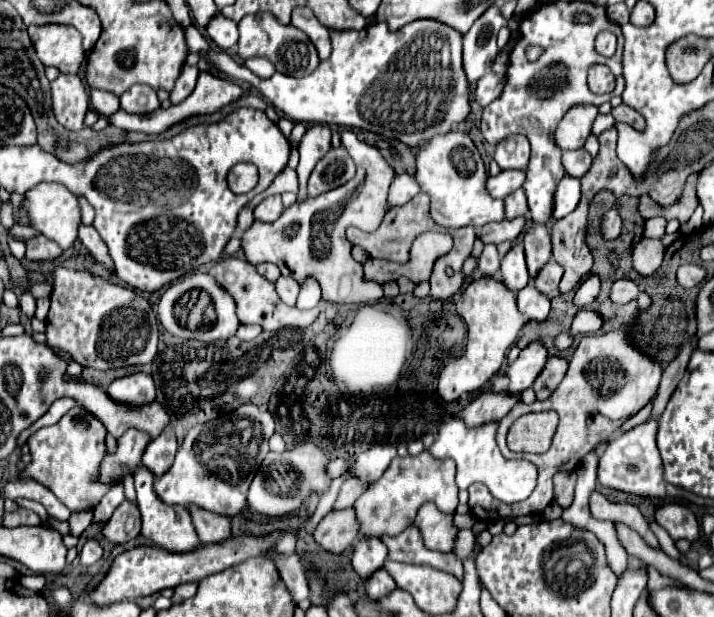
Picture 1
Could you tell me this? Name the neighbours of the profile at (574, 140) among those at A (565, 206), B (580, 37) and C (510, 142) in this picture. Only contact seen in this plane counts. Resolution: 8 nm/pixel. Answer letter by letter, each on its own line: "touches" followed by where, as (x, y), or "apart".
A: apart
B: touches (563, 116)
C: apart

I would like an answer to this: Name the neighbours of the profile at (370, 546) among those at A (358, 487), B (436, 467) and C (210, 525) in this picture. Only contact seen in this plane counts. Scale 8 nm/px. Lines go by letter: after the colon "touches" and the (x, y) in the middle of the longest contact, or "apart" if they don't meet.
A: apart
B: touches (369, 537)
C: apart

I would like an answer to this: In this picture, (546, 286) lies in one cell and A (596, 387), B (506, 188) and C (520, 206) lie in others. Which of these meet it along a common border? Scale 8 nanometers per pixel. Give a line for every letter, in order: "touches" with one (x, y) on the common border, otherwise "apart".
A: apart
B: apart
C: apart

